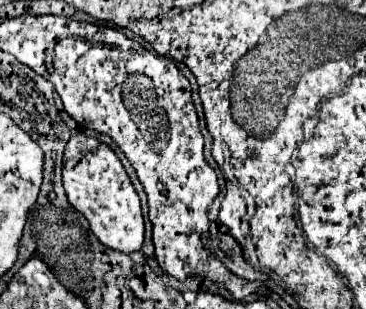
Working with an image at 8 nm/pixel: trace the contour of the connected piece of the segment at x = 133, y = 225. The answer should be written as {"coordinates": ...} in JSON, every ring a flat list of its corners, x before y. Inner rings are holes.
{"coordinates":[[72,135,64,151,62,183,70,205,86,215,92,233,98,235,102,245,120,253,140,251,144,241,140,199,116,153,106,143,100,143,88,135]]}

